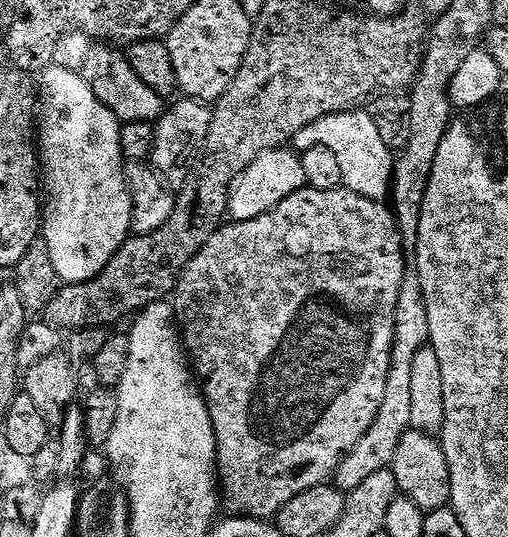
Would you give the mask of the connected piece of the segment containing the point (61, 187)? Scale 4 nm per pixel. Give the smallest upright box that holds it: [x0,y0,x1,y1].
[38,64,134,285]

